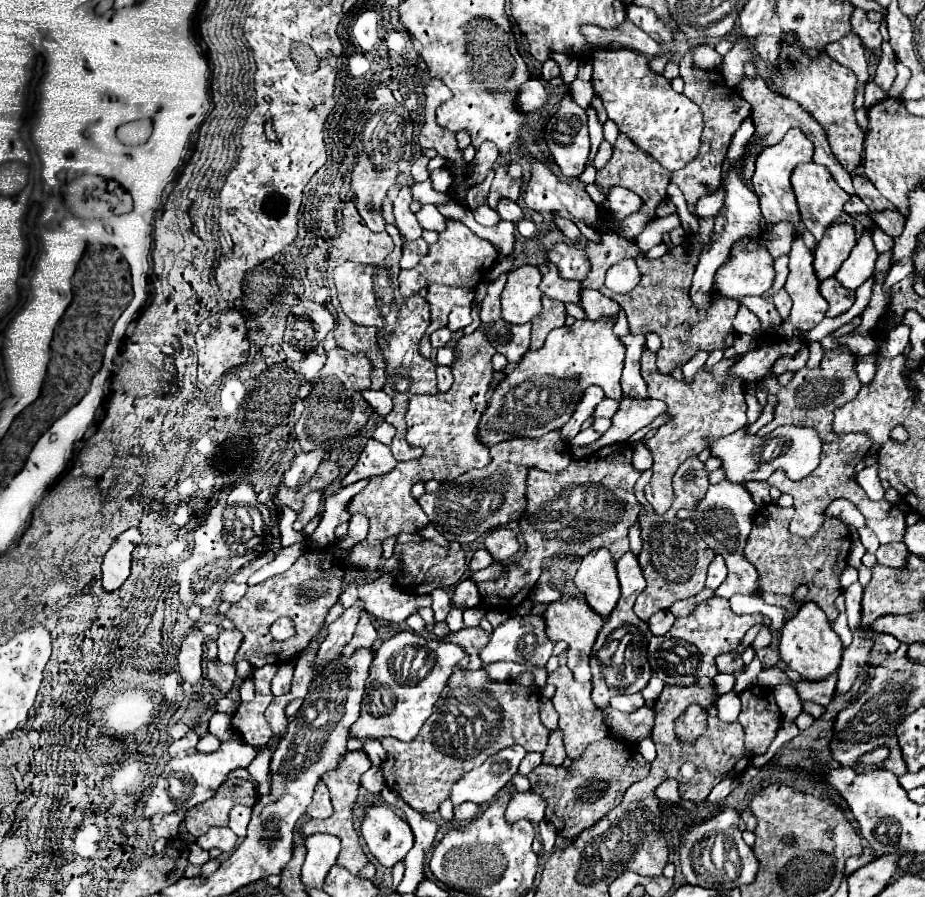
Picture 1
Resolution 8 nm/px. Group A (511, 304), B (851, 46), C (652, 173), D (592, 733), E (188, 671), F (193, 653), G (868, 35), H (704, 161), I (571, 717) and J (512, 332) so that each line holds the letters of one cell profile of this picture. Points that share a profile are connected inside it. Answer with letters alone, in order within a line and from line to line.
A
B
C
D I
E F
G
H
J

